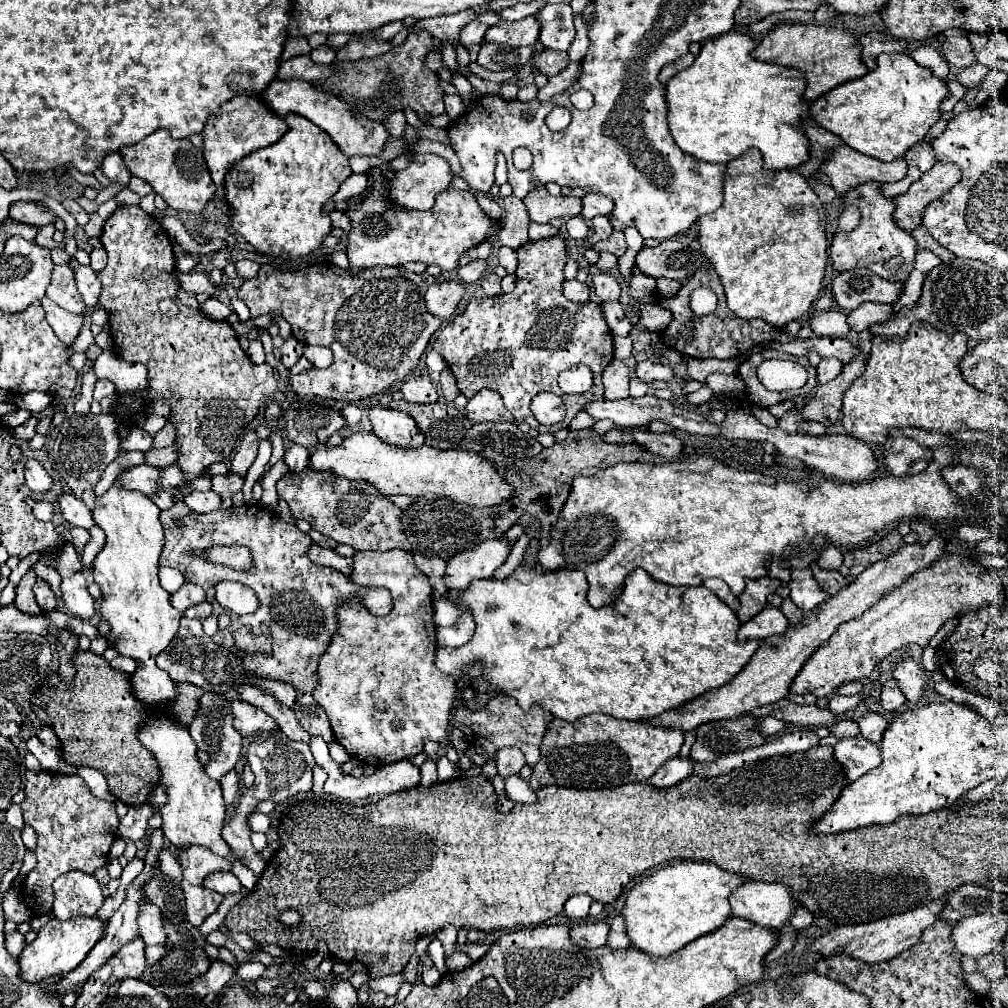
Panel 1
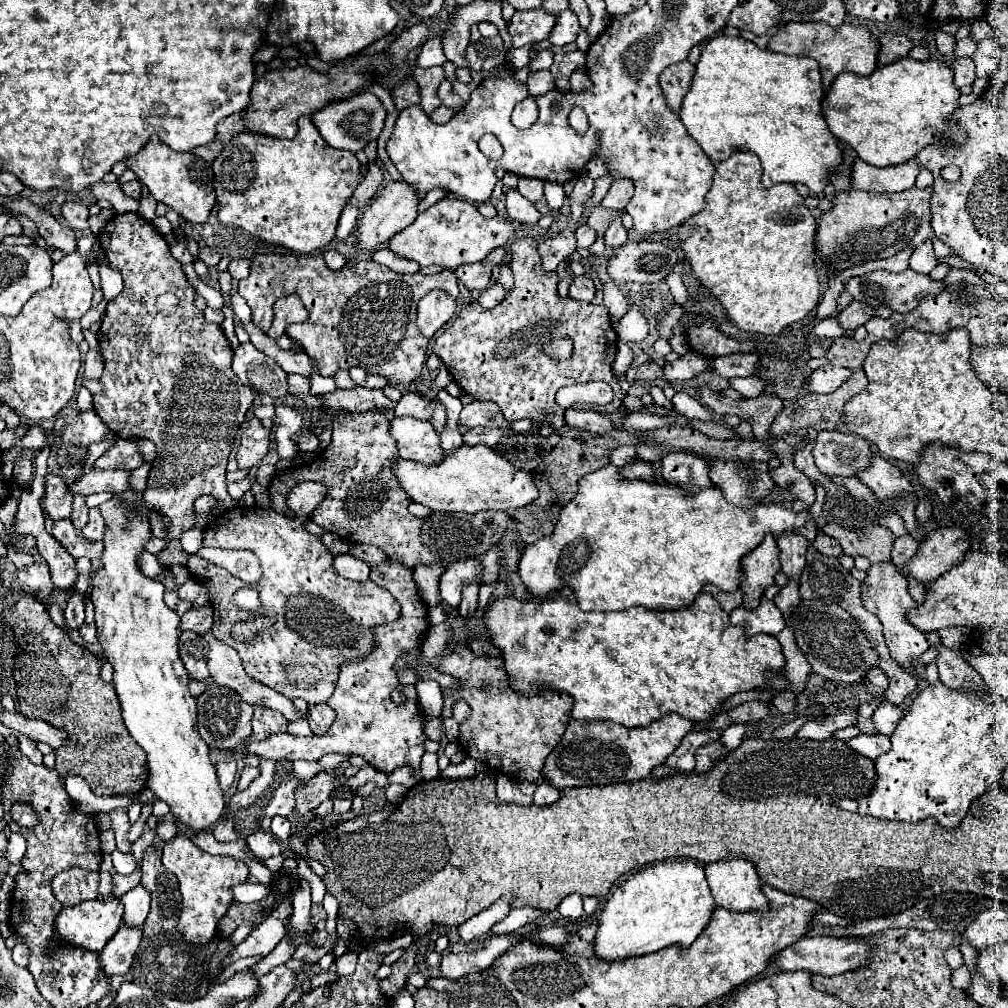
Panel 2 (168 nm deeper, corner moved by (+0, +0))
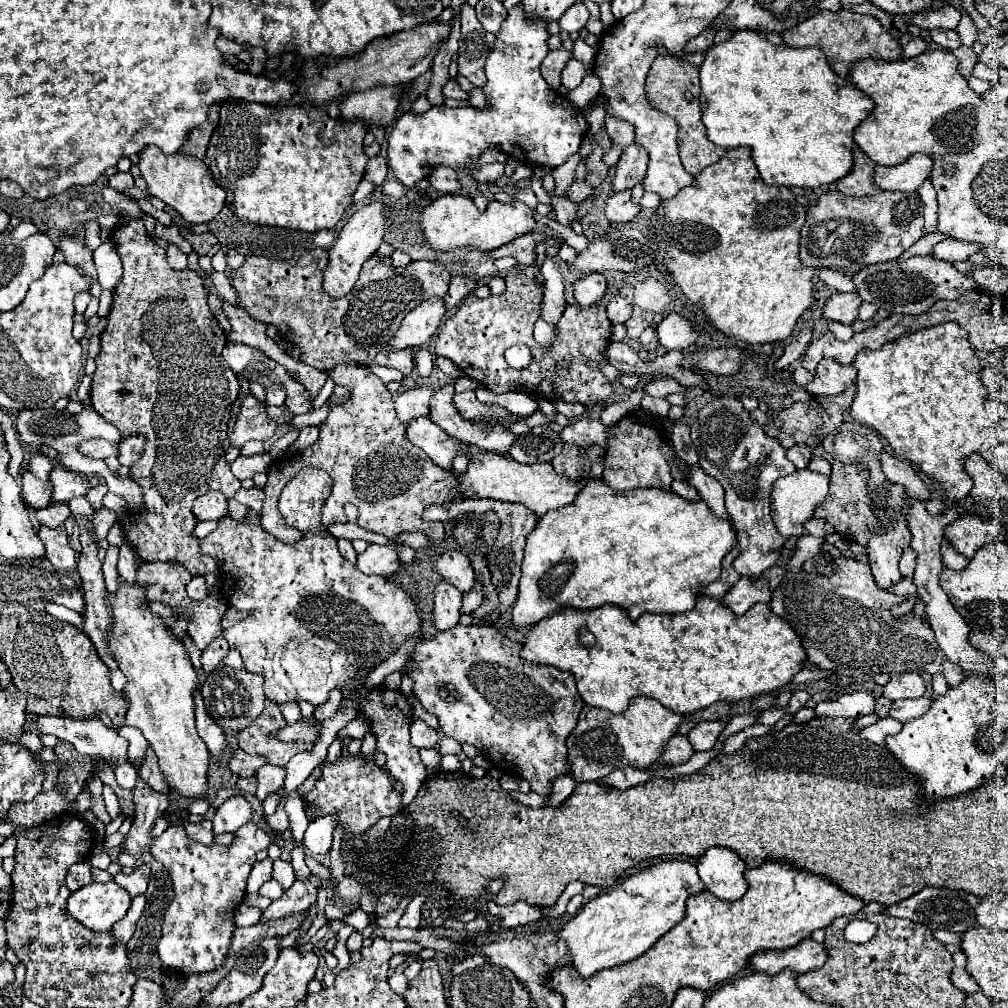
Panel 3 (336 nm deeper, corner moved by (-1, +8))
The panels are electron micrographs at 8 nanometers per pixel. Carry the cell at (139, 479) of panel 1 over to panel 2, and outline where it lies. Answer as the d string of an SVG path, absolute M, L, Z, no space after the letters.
M93 469L91 473L83 475L79 481L71 483L69 491L73 495L91 495L91 493L101 493L101 491L107 491L111 495L119 495L129 489L127 481L129 481L129 471Z

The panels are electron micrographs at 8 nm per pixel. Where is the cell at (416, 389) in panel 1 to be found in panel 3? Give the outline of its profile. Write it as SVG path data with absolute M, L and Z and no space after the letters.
M418 387L418 389L410 389L402 395L396 397L396 413L398 419L402 423L408 423L410 419L418 419L418 417L426 417L430 413L428 401L432 397L432 391L428 387Z

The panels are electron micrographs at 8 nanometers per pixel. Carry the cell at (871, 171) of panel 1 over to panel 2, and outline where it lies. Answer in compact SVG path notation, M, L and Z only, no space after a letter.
M857 159L853 165L853 189L873 191L873 193L901 193L915 185L919 175L919 163L915 159L895 165L895 167L871 167Z

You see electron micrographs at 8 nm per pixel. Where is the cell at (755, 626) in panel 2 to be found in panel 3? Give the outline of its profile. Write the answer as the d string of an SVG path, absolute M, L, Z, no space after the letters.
M742 577L740 583L736 583L732 591L728 591L728 595L722 599L722 603L730 607L736 615L744 615L756 603L768 605L770 601L772 601L772 589L764 577L760 577L758 581Z

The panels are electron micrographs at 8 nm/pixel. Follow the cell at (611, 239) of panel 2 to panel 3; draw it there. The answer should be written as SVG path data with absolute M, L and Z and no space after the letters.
M630 191L614 193L612 197L606 199L606 209L604 209L604 213L606 213L608 221L626 223L626 221L634 219L638 211L640 211L640 207L630 203Z

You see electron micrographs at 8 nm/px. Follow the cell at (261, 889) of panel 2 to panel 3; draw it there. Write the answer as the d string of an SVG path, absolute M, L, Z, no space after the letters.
M270 879L268 883L264 883L264 885L260 887L258 893L264 895L264 897L270 897L270 899L278 899L278 897L284 893L284 889L280 887L280 883L276 883L274 879Z

